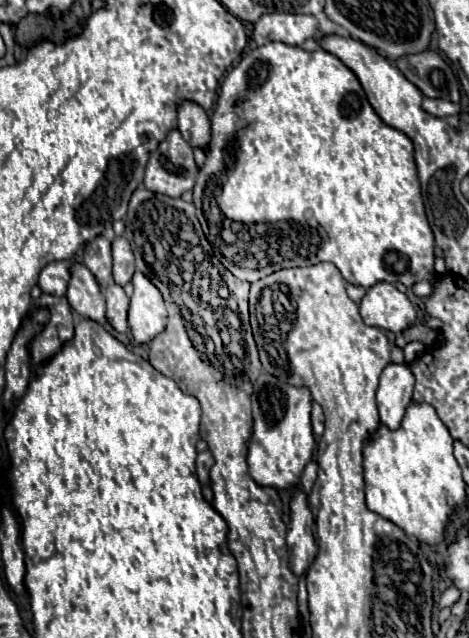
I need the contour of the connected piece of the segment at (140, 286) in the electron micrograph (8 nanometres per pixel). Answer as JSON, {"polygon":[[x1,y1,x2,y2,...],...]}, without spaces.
{"polygon":[[136,271,132,277,132,285,134,285,134,293,130,297,128,325,134,341,144,345,164,331,168,315,160,291,150,283,148,277]]}

